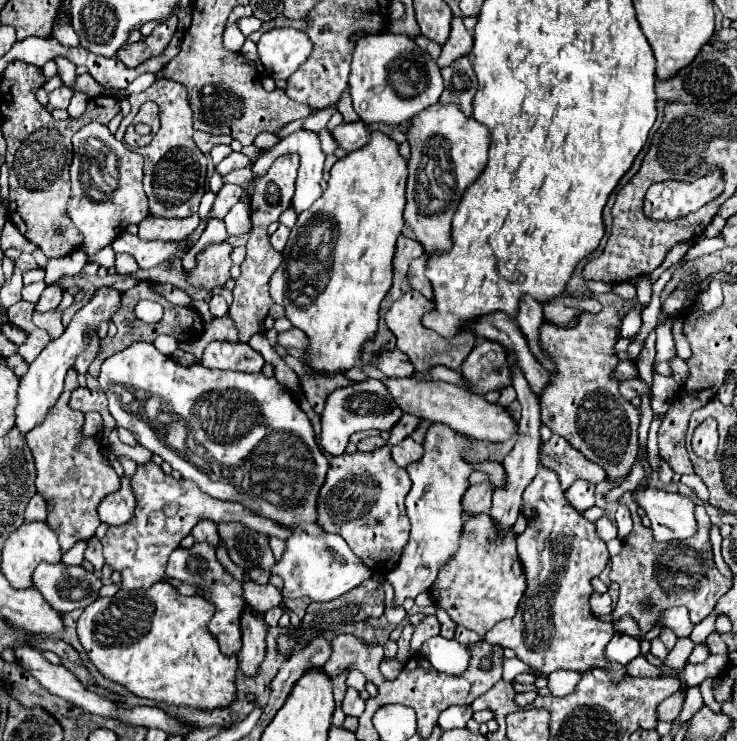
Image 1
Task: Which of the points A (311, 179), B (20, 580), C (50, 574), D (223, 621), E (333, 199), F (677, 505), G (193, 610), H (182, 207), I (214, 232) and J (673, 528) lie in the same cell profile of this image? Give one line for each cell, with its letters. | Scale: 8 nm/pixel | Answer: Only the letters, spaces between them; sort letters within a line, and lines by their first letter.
A
B
C
D
E
F J
G
H
I

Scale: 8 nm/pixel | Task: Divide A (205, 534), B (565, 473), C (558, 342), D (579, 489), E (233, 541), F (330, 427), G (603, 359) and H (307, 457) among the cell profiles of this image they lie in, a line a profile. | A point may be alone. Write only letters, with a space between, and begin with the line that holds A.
A
B
C G
D
E
F
H

